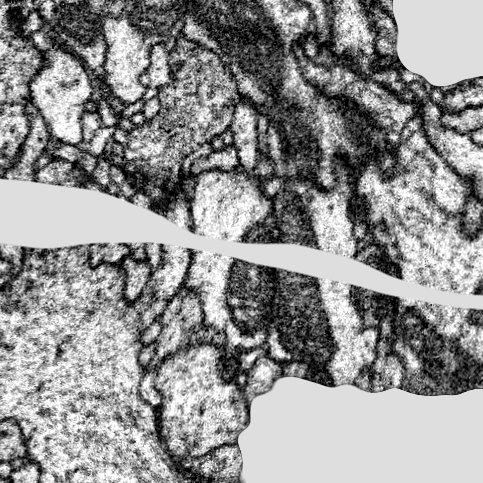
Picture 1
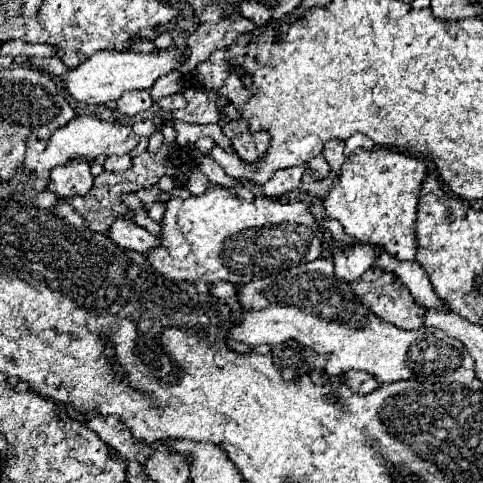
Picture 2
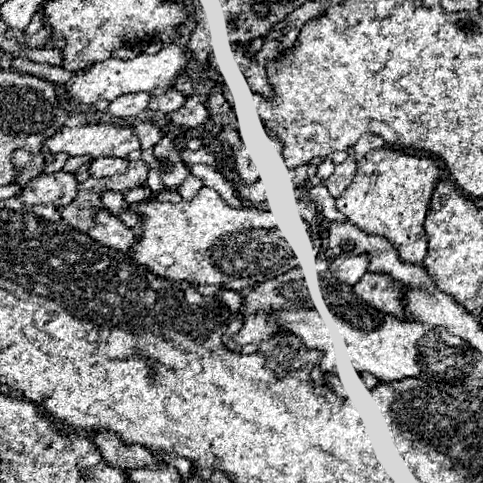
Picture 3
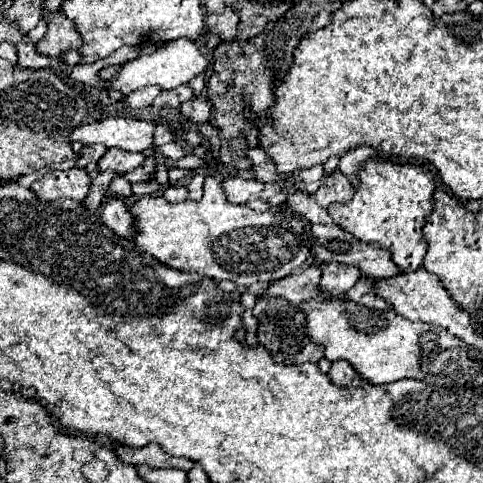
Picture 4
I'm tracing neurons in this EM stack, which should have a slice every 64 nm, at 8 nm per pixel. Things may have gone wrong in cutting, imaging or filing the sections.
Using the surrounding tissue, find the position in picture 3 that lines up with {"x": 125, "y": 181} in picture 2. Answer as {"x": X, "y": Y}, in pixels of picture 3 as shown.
{"x": 114, "y": 186}

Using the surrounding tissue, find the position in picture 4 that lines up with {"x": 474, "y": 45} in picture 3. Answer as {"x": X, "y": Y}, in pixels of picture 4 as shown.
{"x": 465, "y": 49}

